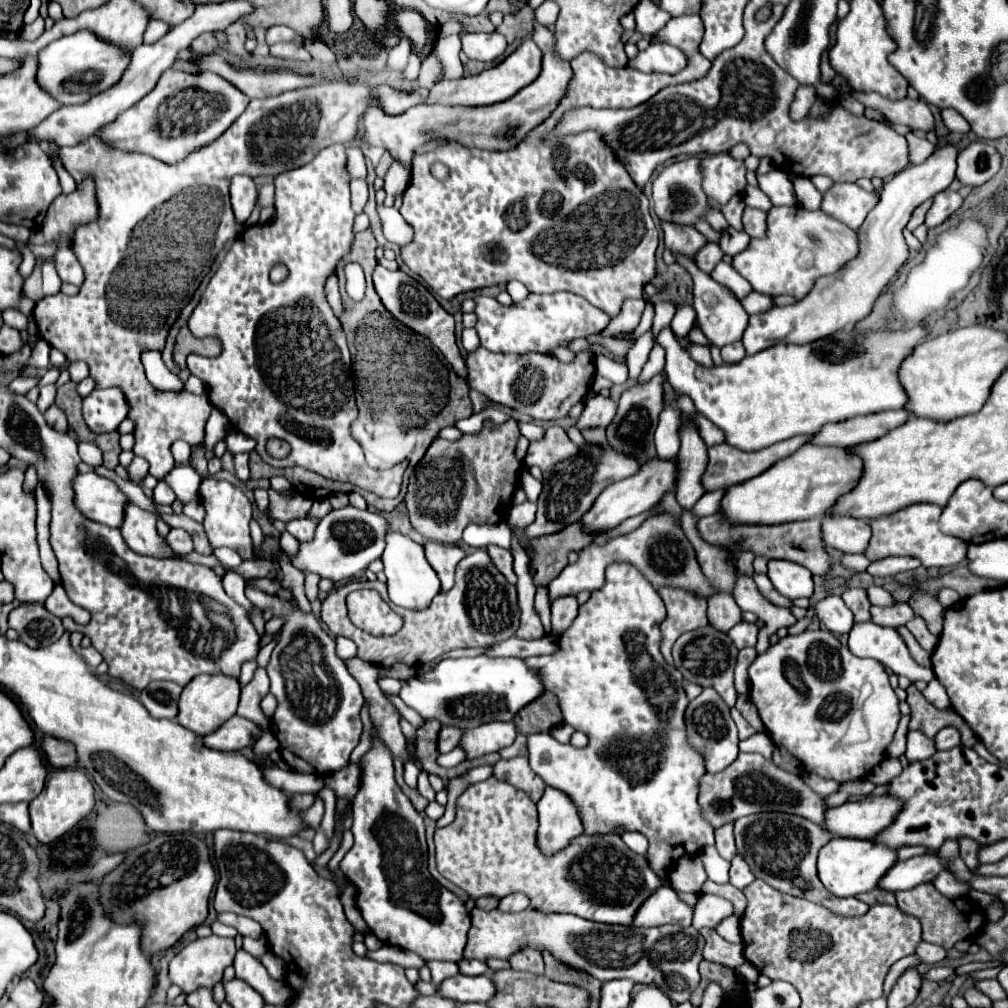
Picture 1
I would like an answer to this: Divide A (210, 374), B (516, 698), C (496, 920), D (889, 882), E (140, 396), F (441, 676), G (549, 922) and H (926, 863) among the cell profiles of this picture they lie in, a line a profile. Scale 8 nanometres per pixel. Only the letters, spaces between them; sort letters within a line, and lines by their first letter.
A
B F
C G
D H
E

